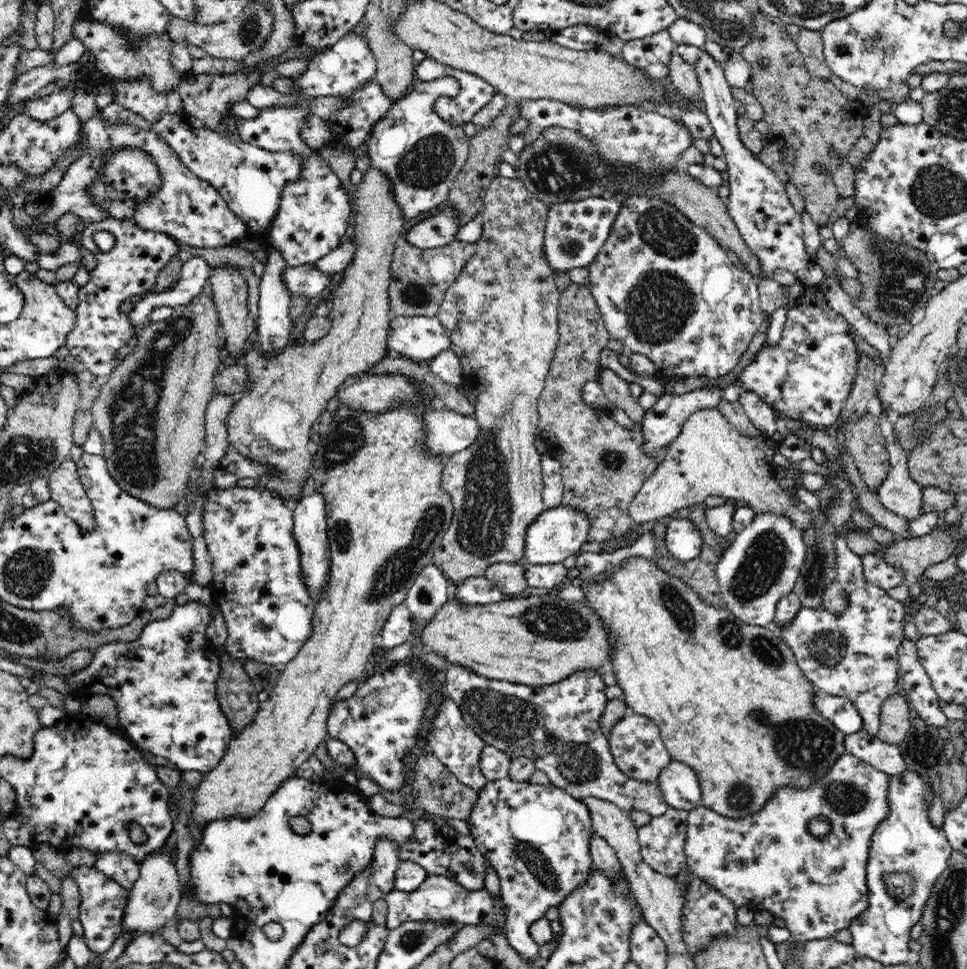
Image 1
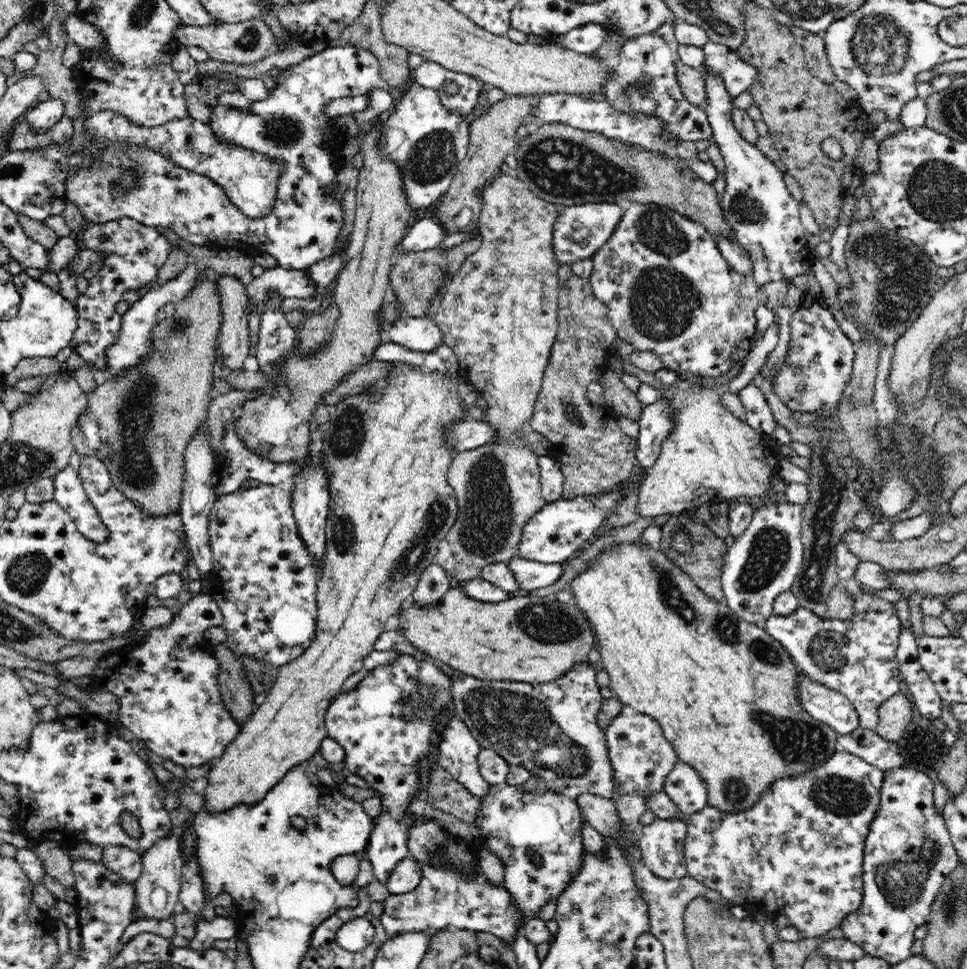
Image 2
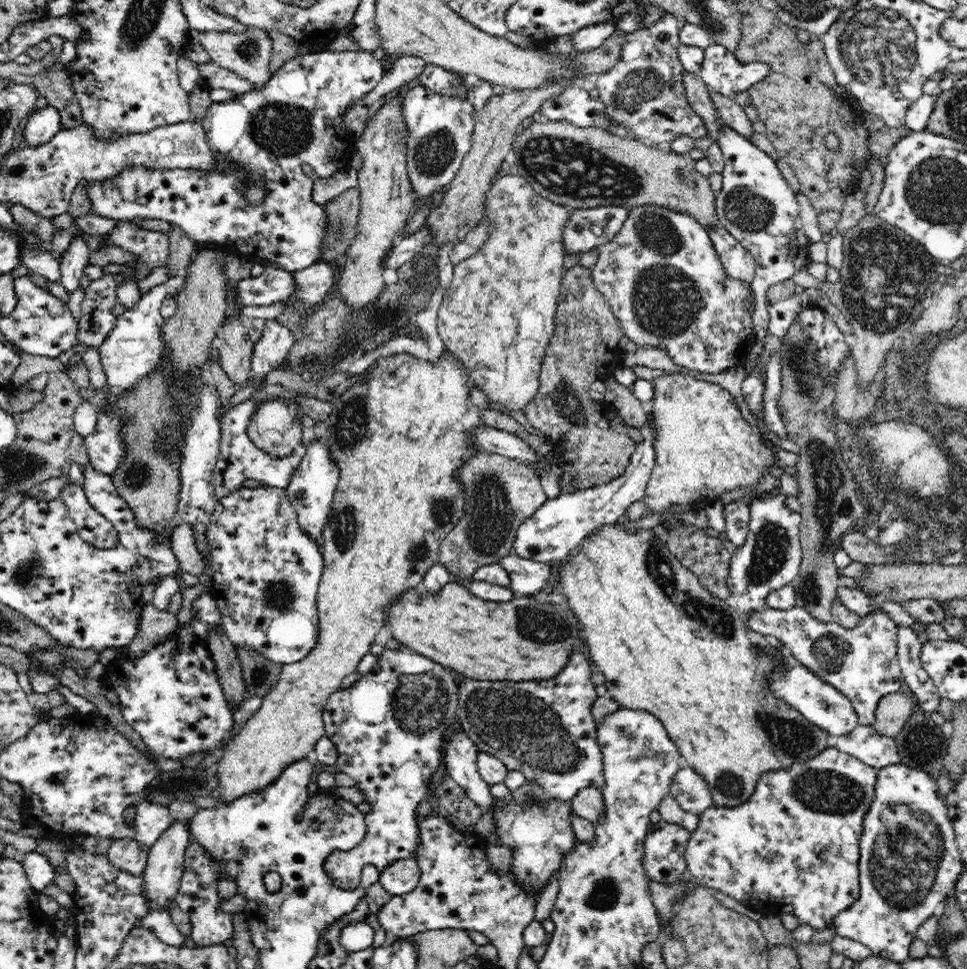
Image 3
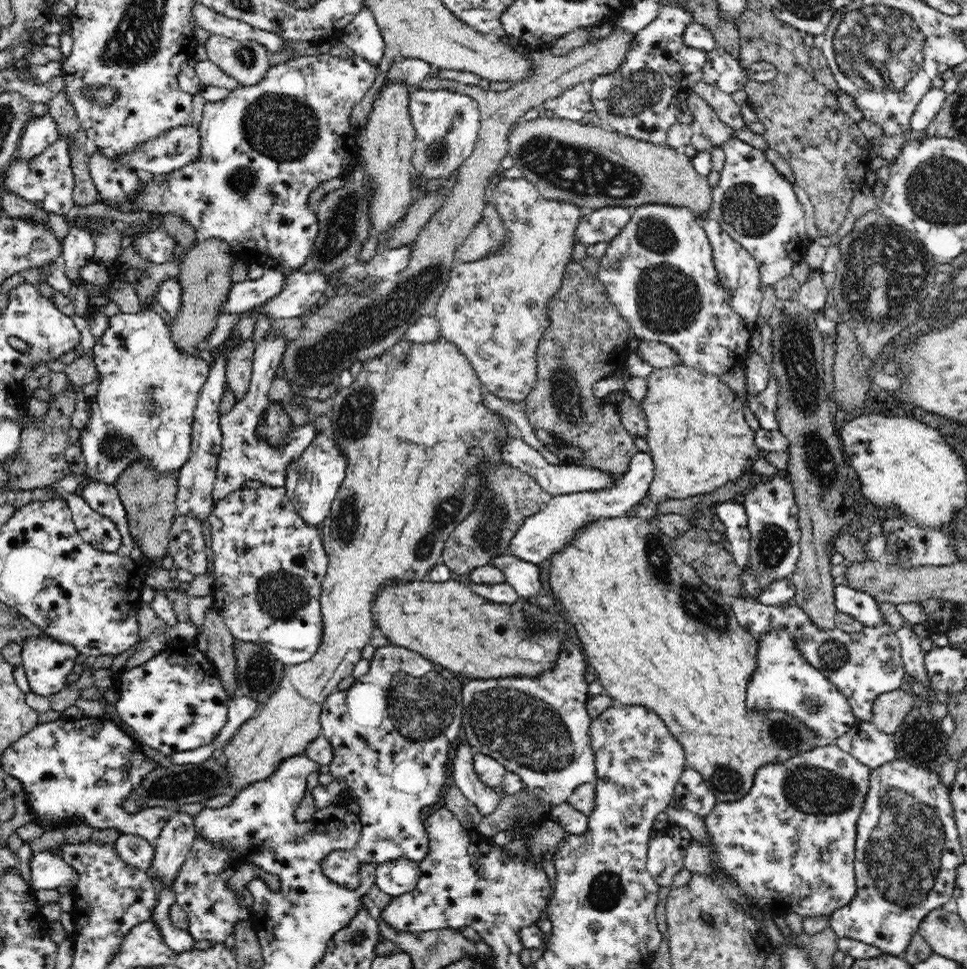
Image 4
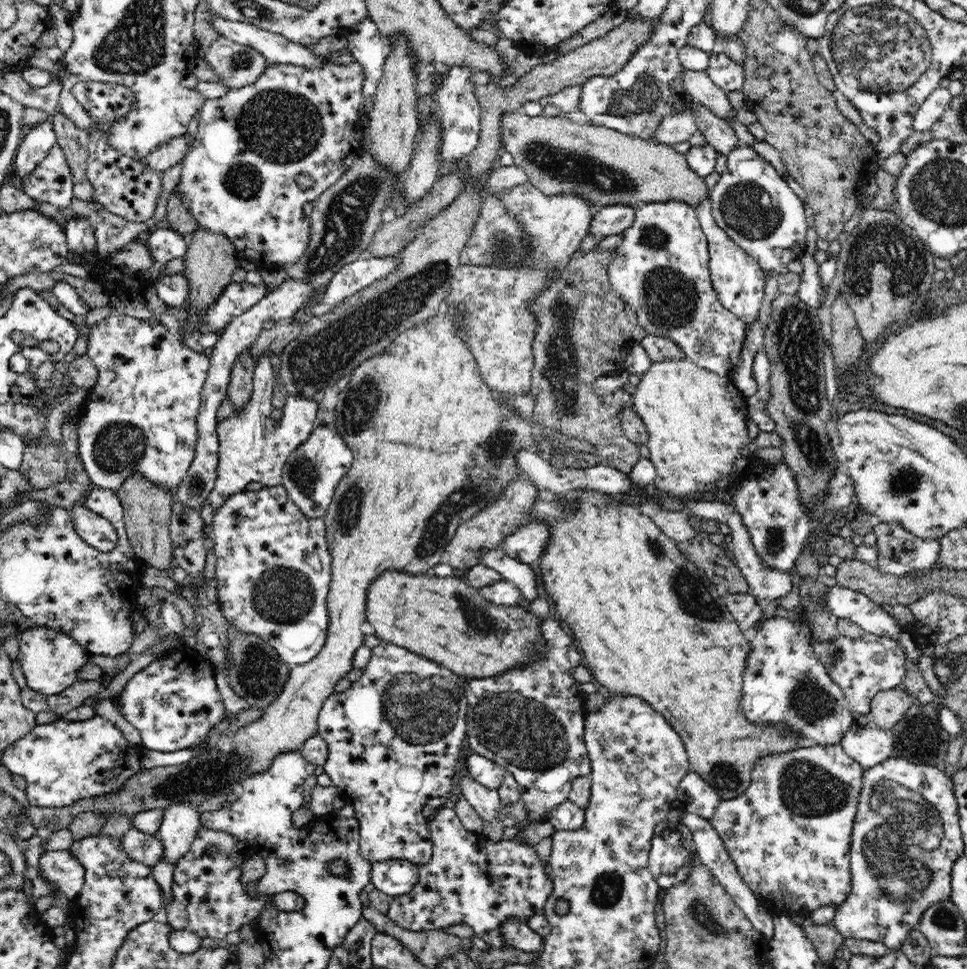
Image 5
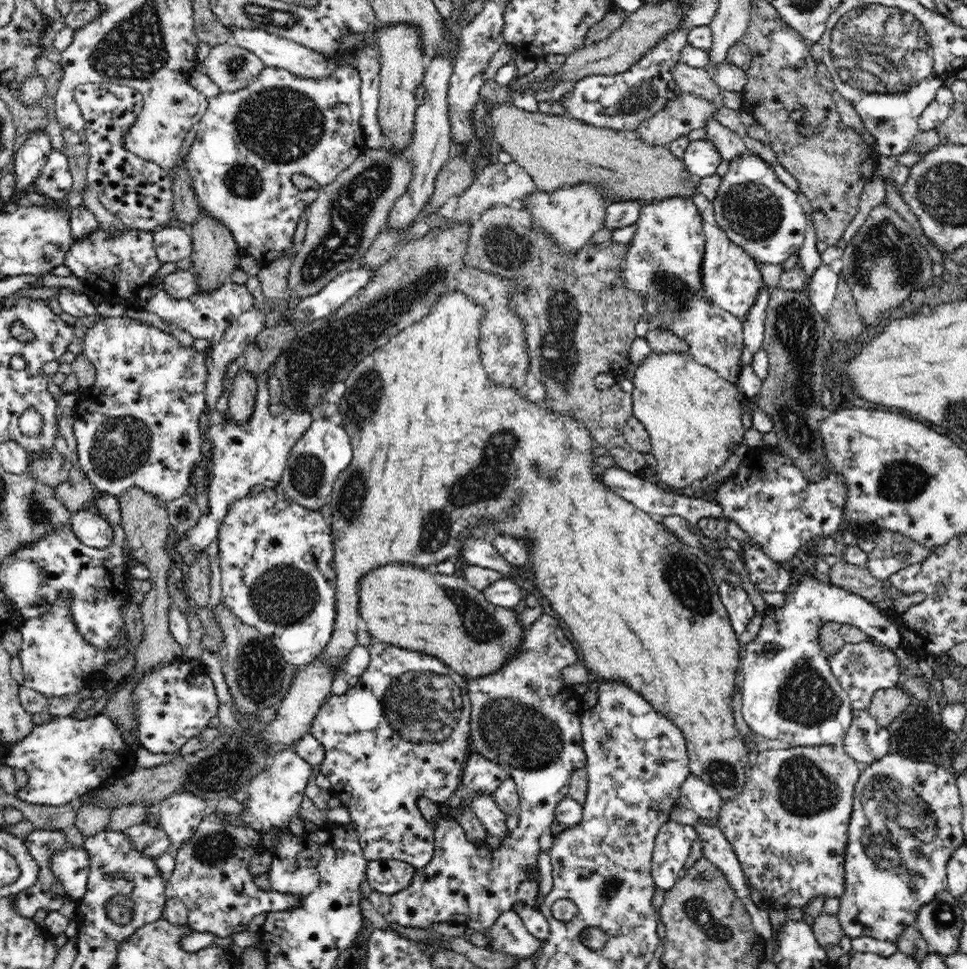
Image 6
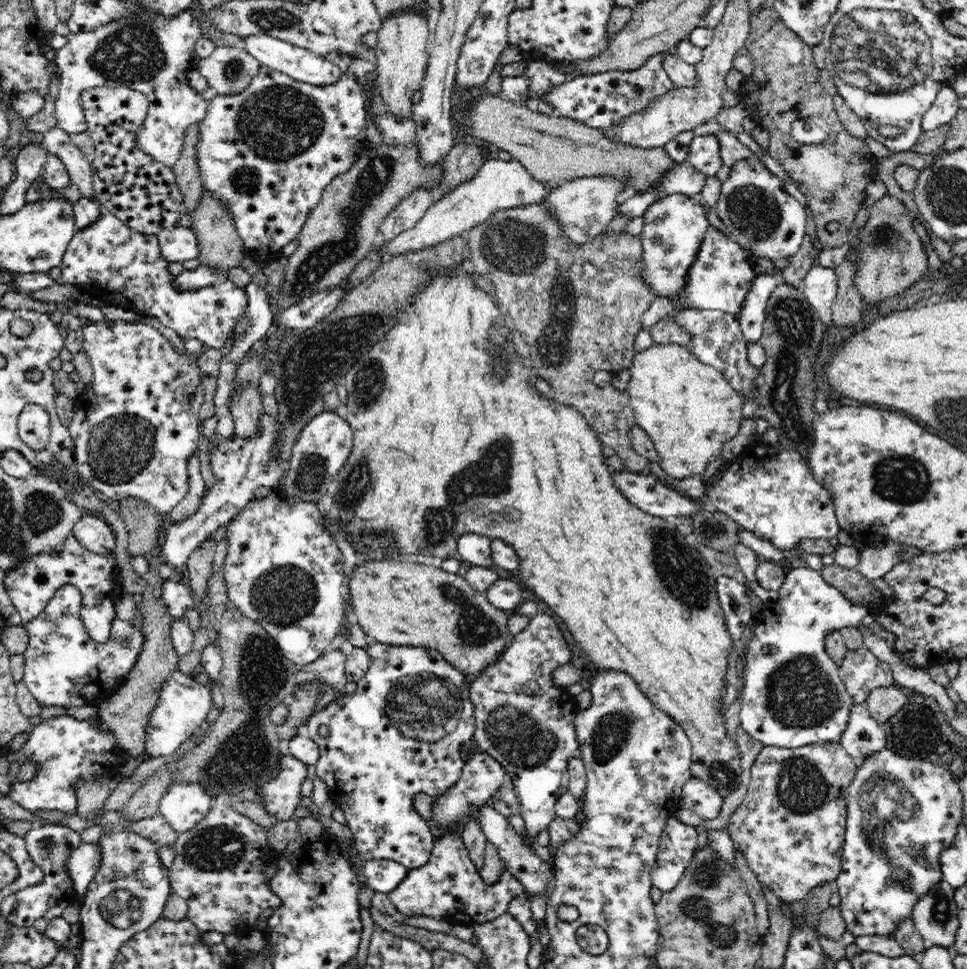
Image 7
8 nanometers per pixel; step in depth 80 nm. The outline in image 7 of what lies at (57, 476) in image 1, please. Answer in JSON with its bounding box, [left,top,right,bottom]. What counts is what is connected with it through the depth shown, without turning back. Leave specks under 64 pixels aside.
[71,514,115,555]

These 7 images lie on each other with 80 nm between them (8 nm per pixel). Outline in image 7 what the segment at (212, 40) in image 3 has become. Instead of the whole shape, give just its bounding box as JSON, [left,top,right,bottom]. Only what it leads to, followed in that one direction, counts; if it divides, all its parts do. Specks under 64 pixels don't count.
[196,45,260,94]

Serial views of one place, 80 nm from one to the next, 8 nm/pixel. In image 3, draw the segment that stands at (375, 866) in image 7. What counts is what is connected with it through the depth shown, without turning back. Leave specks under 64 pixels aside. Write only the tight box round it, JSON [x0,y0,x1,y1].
[379,859,421,896]

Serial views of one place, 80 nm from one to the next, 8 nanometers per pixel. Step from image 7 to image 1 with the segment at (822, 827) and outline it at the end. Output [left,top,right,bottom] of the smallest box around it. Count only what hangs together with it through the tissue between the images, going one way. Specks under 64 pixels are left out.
[684,752,889,942]

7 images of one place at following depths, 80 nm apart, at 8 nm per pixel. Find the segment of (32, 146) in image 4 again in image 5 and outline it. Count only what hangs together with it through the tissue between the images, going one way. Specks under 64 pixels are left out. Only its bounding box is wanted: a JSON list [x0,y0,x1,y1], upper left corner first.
[12,118,57,178]

